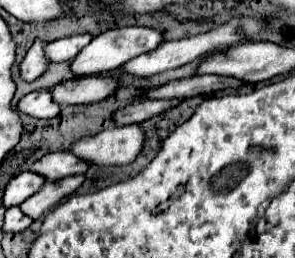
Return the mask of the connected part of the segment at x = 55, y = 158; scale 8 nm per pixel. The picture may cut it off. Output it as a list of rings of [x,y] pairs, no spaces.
[[[59,151],[59,153],[47,153],[47,155],[43,155],[43,159],[35,161],[35,165],[31,165],[29,171],[45,177],[45,181],[57,181],[61,177],[85,173],[87,167],[89,167],[87,161],[77,159],[69,151]]]

